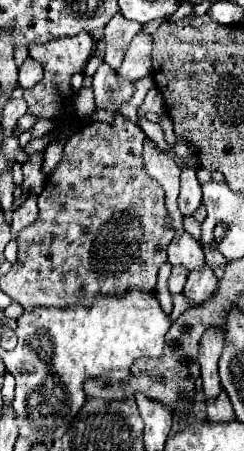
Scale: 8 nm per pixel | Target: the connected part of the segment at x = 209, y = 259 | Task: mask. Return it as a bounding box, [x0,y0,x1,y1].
[202,245,228,270]

